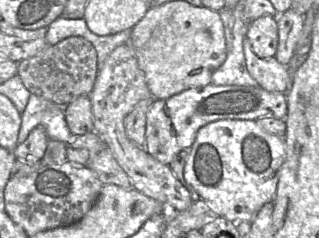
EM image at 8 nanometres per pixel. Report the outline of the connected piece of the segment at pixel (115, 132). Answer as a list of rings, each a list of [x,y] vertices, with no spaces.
[[[130,39],[129,43],[118,46],[106,58],[97,72],[89,97],[92,104],[93,132],[106,144],[114,159],[128,175],[133,188],[162,203],[170,213],[189,209],[193,203],[190,193],[174,175],[170,166],[162,164],[145,149],[136,146],[126,134],[125,117],[137,103],[152,97]]]

